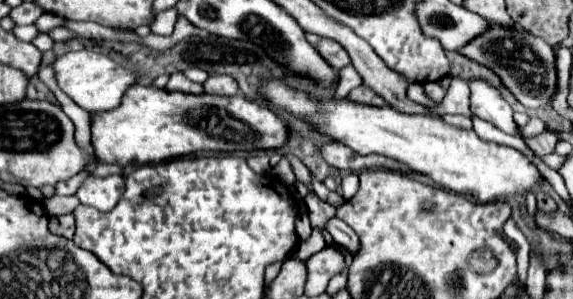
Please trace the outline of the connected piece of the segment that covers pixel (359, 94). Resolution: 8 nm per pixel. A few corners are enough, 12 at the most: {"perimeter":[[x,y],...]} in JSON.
{"perimeter":[[366,85],[356,87],[348,99],[364,105],[384,105],[376,95]]}

